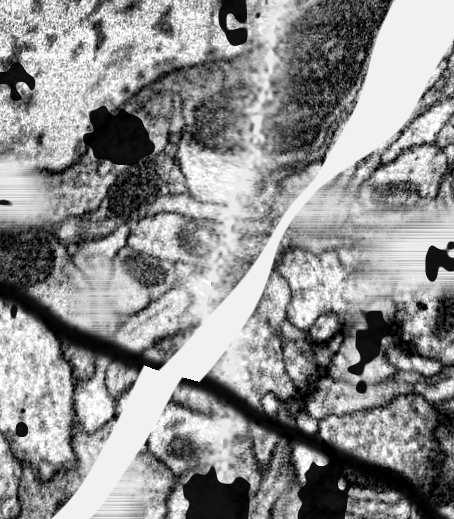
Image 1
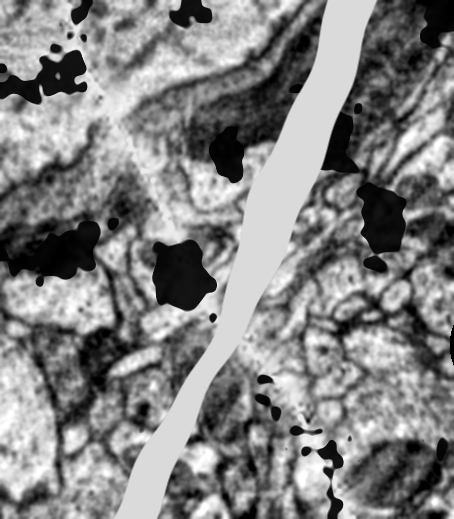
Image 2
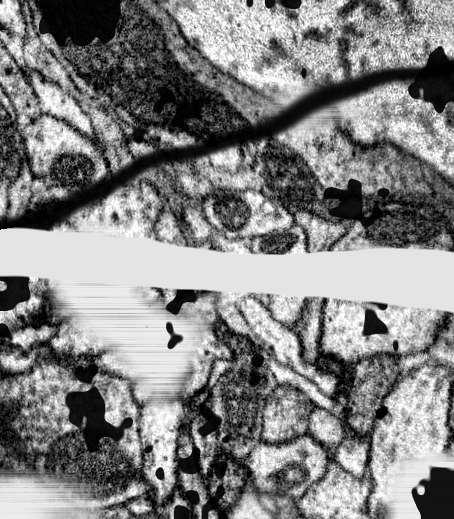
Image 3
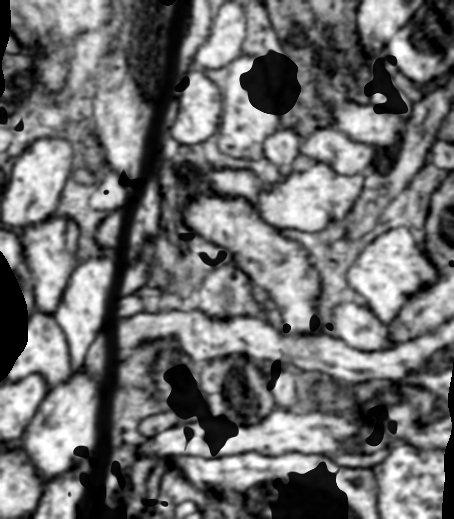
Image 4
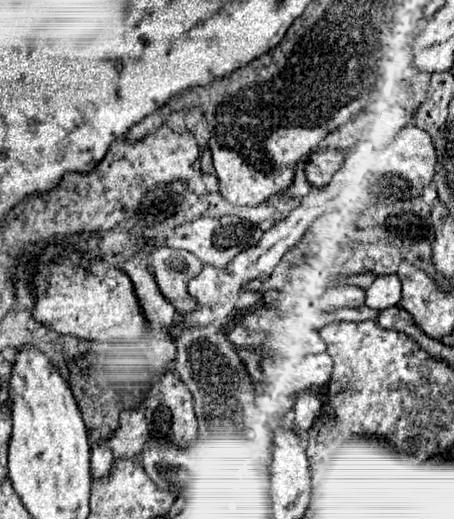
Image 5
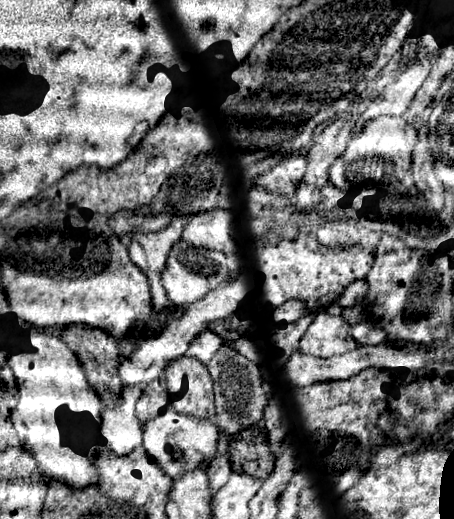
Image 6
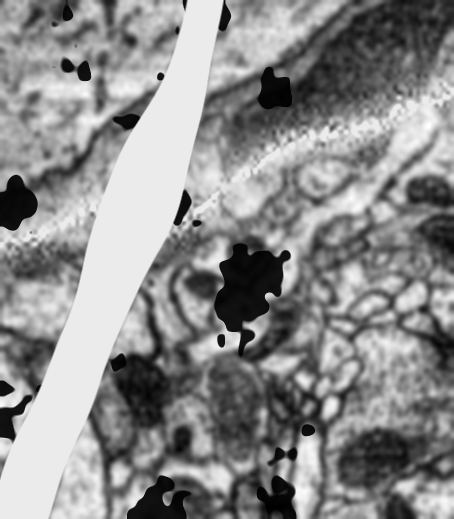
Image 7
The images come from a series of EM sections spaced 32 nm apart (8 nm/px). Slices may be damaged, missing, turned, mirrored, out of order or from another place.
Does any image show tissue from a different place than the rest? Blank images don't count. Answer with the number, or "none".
4

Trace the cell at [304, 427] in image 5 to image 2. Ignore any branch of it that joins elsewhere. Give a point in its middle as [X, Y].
[329, 410]

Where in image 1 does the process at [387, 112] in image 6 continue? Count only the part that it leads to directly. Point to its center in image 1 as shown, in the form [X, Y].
[425, 128]

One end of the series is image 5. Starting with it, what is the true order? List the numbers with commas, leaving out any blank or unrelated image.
5, 7, 2, 3, 1, 6

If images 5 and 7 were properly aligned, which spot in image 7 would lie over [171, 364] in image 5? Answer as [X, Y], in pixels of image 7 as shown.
[193, 385]

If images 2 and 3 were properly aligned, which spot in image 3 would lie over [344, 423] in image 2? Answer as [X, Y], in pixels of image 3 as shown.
[129, 408]

